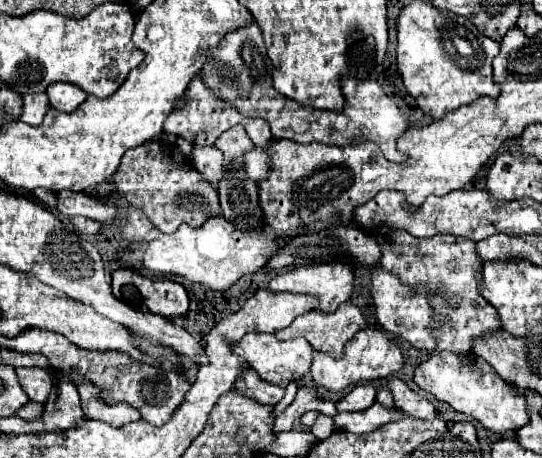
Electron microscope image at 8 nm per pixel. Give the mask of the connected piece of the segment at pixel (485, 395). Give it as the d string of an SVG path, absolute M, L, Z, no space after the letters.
M448 352L432 354L430 360L422 362L414 370L414 382L436 400L450 404L456 412L462 412L474 420L478 420L486 430L492 432L510 432L518 430L526 424L526 406L524 396L516 386L504 382L490 364L474 354L456 356Z

